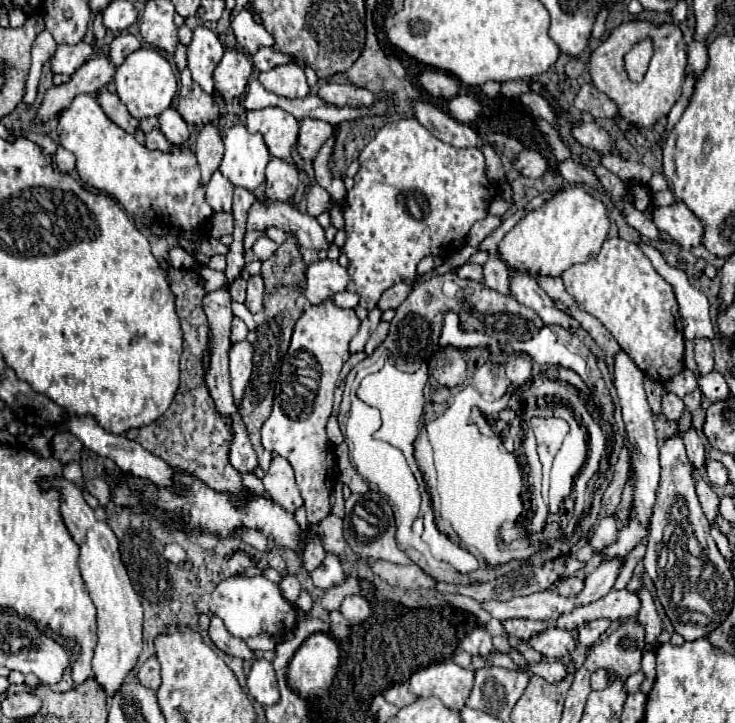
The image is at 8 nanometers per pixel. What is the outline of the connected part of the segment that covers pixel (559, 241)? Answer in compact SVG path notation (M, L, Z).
M572 183L564 185L538 209L526 211L516 227L502 239L498 255L512 269L538 275L562 275L568 267L596 257L608 235L608 229L608 207L584 191L578 183Z

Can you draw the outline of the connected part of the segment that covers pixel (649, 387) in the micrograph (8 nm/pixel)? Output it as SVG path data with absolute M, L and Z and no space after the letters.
M646 379L644 381L644 387L646 387L646 393L648 393L648 403L652 407L652 411L658 415L660 413L660 399L664 395L664 389L662 389L662 383L660 381L652 381L652 379Z

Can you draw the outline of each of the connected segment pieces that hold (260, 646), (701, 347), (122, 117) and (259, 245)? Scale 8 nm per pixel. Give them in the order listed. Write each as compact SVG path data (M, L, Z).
M262 633L260 637L250 637L246 641L246 645L252 651L256 651L256 653L268 653L268 651L274 651L274 647L276 647L276 643L272 641L272 637L268 637L266 633Z
M698 339L696 341L696 363L700 375L708 375L714 365L714 353L712 353L712 343L710 339Z
M104 89L104 91L100 91L100 93L96 95L96 99L98 99L100 107L104 109L104 113L106 113L118 127L122 127L122 129L124 129L126 133L130 133L130 135L136 133L136 129L140 127L140 121L134 119L134 117L130 117L128 109L124 107L124 103L118 99L116 93L110 93L110 91Z
M260 237L256 243L254 243L254 253L258 255L258 259L270 259L276 251L278 251L278 245L272 241L272 239L268 239L268 237Z

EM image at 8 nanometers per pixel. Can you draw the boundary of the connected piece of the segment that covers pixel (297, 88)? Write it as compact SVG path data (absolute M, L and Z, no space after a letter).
M296 63L274 67L266 73L260 73L258 79L268 91L272 91L276 95L282 95L282 97L288 97L288 99L306 97L310 93L306 75Z

